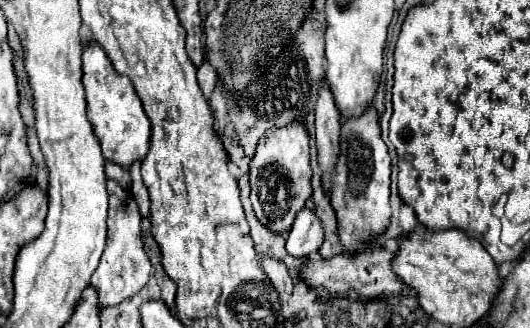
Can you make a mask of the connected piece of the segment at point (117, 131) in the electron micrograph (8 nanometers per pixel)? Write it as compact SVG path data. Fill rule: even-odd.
M90 38L82 54L82 83L87 101L87 116L96 132L96 138L102 146L102 156L108 162L116 162L120 166L130 166L136 160L142 160L148 152L150 140L150 122L142 110L140 98L126 76L116 74L104 48Z

